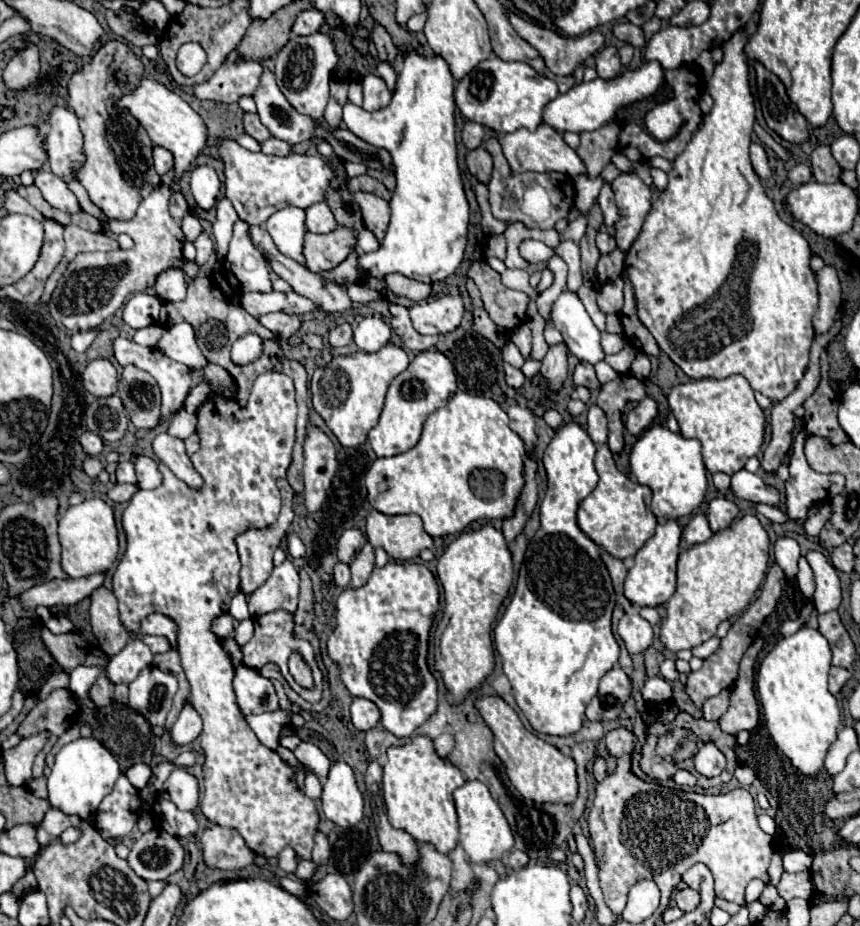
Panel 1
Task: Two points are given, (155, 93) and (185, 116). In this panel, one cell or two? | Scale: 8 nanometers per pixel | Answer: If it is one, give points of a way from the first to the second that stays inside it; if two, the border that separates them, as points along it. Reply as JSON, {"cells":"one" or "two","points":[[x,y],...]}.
{"cells":"one","points":[[182,116]]}

